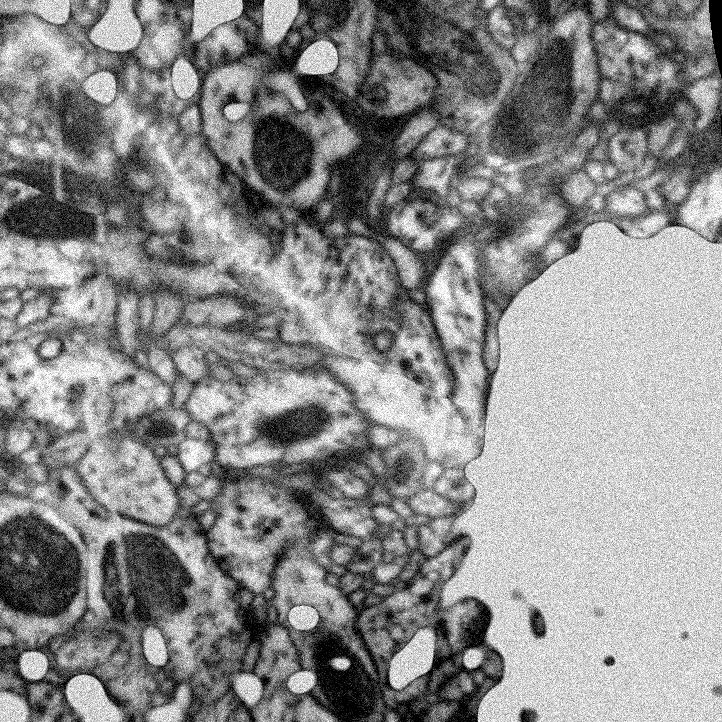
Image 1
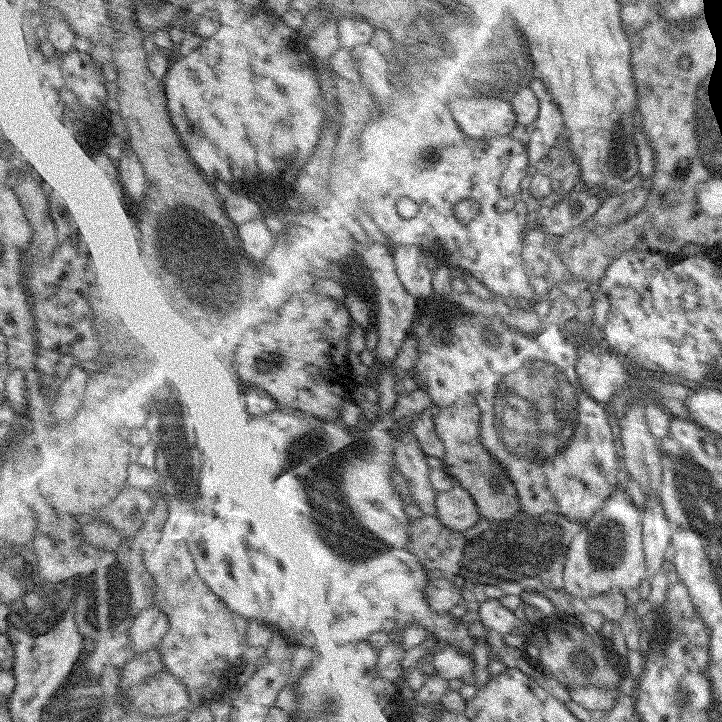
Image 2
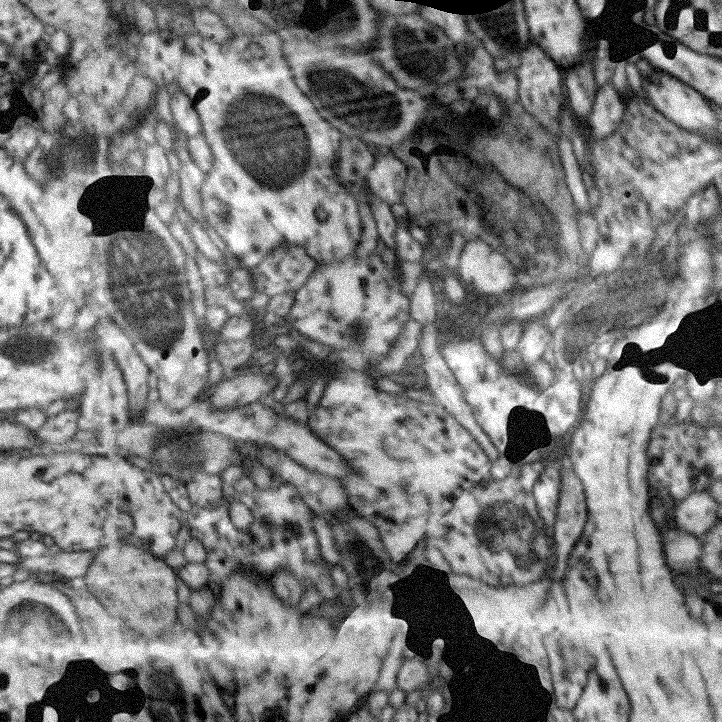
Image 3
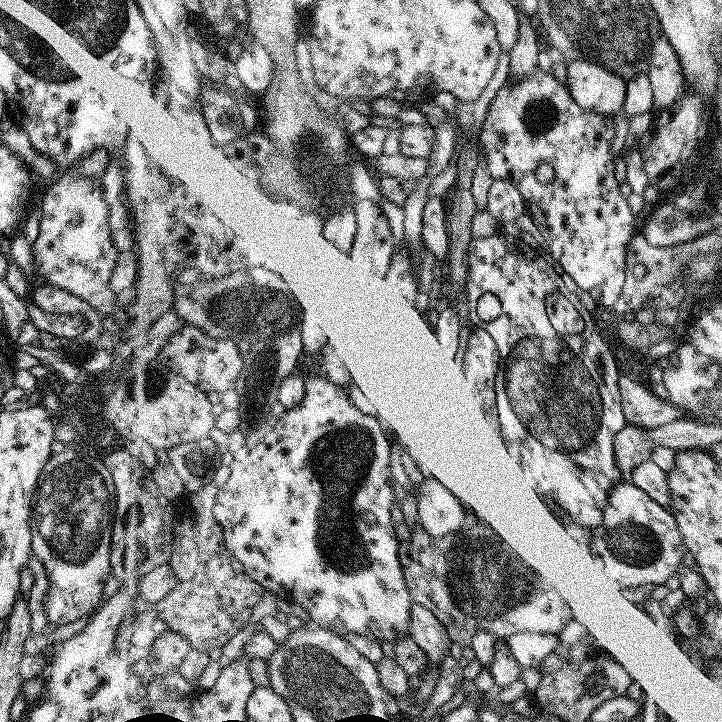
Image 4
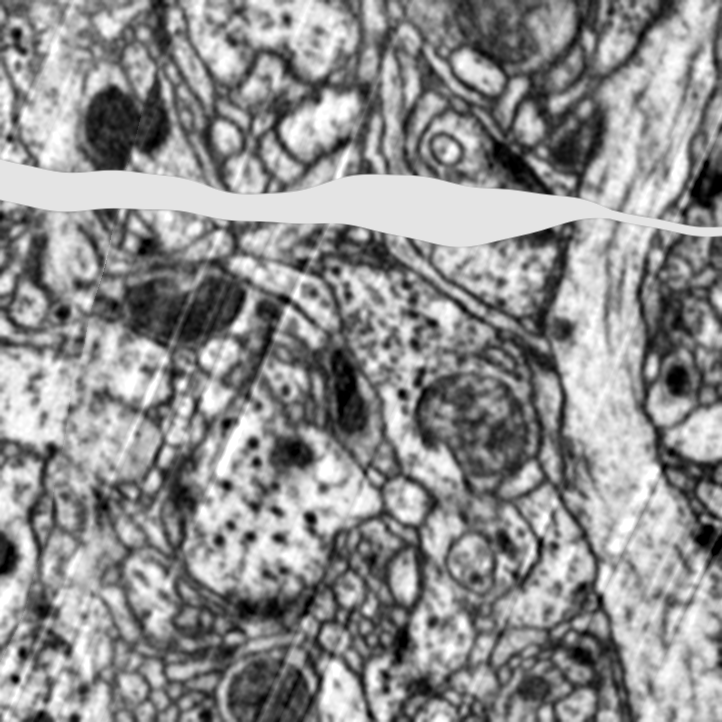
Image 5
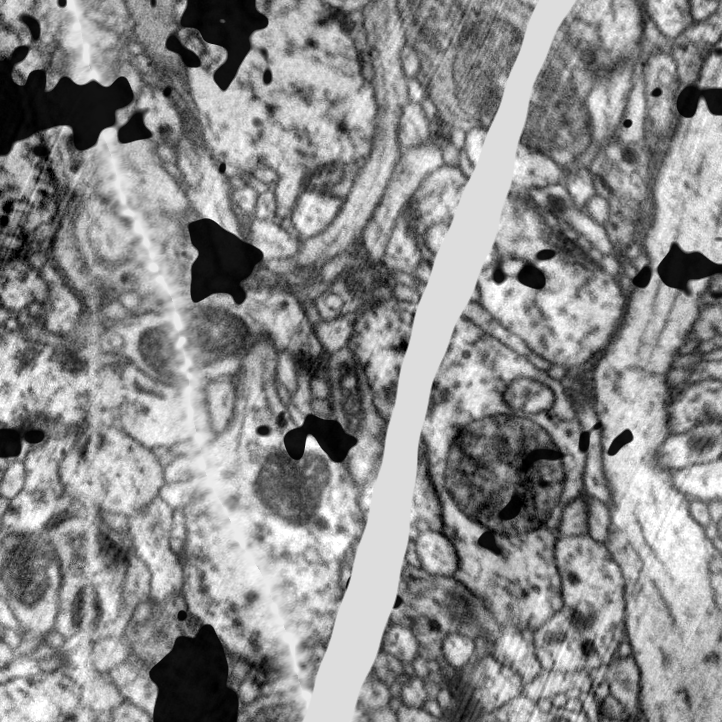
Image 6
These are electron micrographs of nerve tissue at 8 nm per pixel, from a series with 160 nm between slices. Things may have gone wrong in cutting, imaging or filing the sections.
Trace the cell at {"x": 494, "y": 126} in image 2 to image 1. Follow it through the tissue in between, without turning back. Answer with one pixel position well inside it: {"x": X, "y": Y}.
{"x": 400, "y": 86}

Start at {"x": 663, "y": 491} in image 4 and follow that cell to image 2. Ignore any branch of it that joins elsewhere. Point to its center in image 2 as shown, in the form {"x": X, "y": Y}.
{"x": 658, "y": 534}

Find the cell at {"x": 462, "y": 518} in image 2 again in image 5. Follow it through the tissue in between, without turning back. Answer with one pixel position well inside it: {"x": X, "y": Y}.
{"x": 411, "y": 502}

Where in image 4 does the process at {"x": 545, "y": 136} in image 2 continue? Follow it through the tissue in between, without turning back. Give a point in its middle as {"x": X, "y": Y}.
{"x": 665, "y": 70}

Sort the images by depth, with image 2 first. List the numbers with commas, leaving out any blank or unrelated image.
2, 4, 6, 5, 3, 1

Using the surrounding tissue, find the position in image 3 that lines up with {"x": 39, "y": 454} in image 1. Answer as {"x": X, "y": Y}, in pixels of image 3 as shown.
{"x": 56, "y": 555}

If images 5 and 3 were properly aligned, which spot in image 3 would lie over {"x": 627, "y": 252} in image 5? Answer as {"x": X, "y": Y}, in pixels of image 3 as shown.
{"x": 652, "y": 393}

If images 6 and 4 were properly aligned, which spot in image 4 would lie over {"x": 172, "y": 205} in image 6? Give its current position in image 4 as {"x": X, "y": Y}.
{"x": 266, "y": 146}

